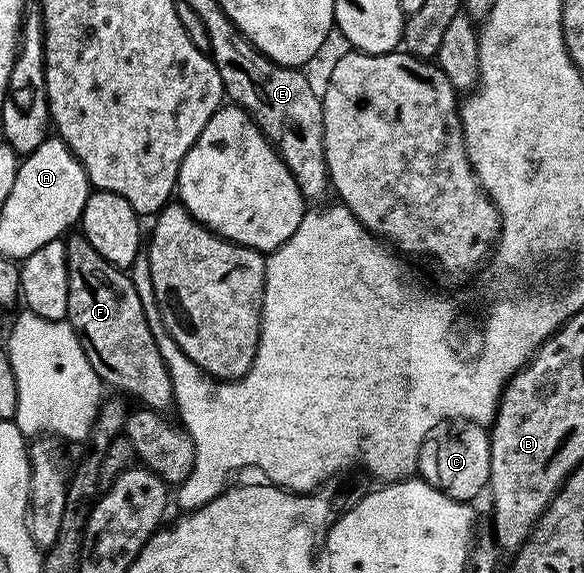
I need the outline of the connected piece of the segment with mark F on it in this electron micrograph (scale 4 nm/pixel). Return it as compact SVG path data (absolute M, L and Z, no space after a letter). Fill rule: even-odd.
M80 232L65 239L68 262L68 310L66 317L76 330L91 371L102 381L132 396L143 407L162 412L173 403L171 376L160 358L153 327L146 316L142 298L130 280L129 273L101 258Z

